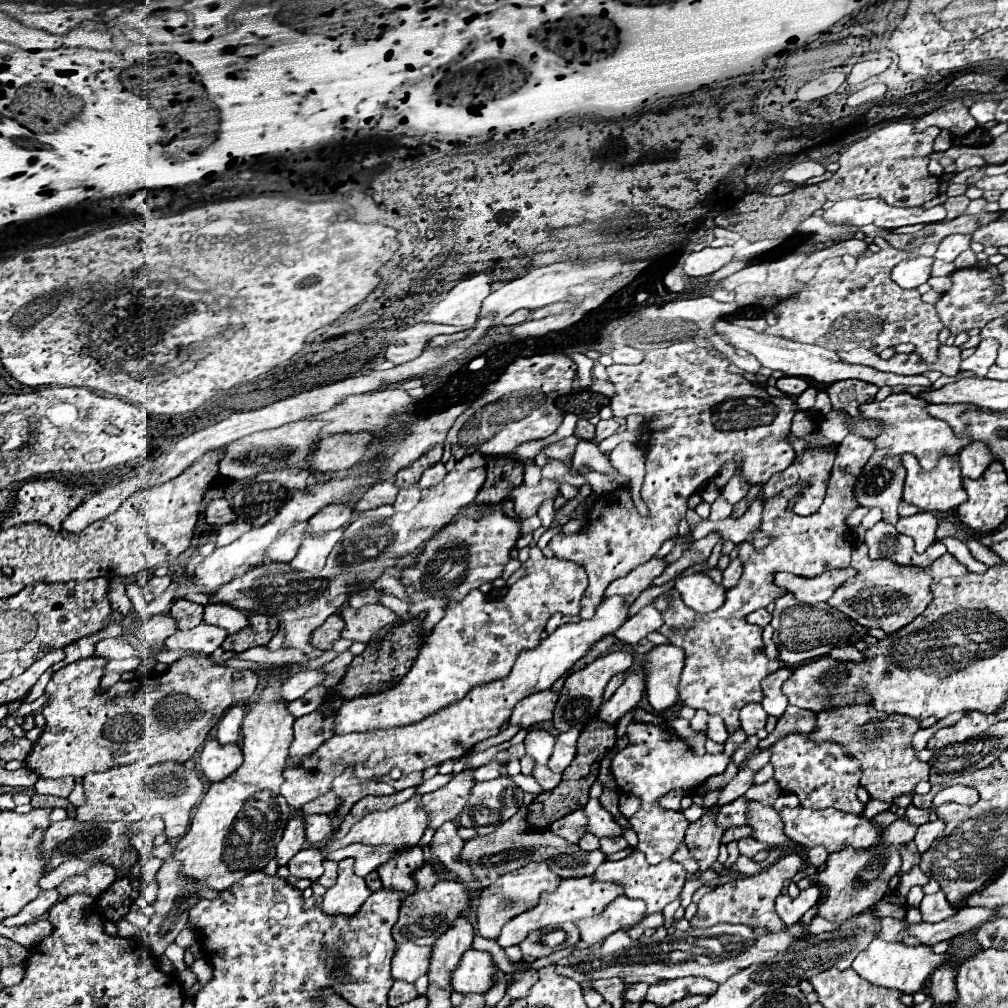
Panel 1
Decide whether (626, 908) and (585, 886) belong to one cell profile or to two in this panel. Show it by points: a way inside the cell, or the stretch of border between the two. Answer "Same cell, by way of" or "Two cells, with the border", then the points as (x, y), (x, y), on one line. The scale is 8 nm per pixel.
Two cells, with the border (575, 922), (603, 913), (604, 909), (607, 909), (608, 905), (612, 904), (612, 901), (615, 901), (618, 897), (625, 896)

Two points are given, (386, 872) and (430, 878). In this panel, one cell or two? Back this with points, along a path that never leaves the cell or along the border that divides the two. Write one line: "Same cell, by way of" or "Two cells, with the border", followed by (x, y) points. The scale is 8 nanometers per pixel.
Two cells, with the border (417, 890), (417, 883), (413, 874), (418, 869), (421, 869), (425, 865), (425, 862)

